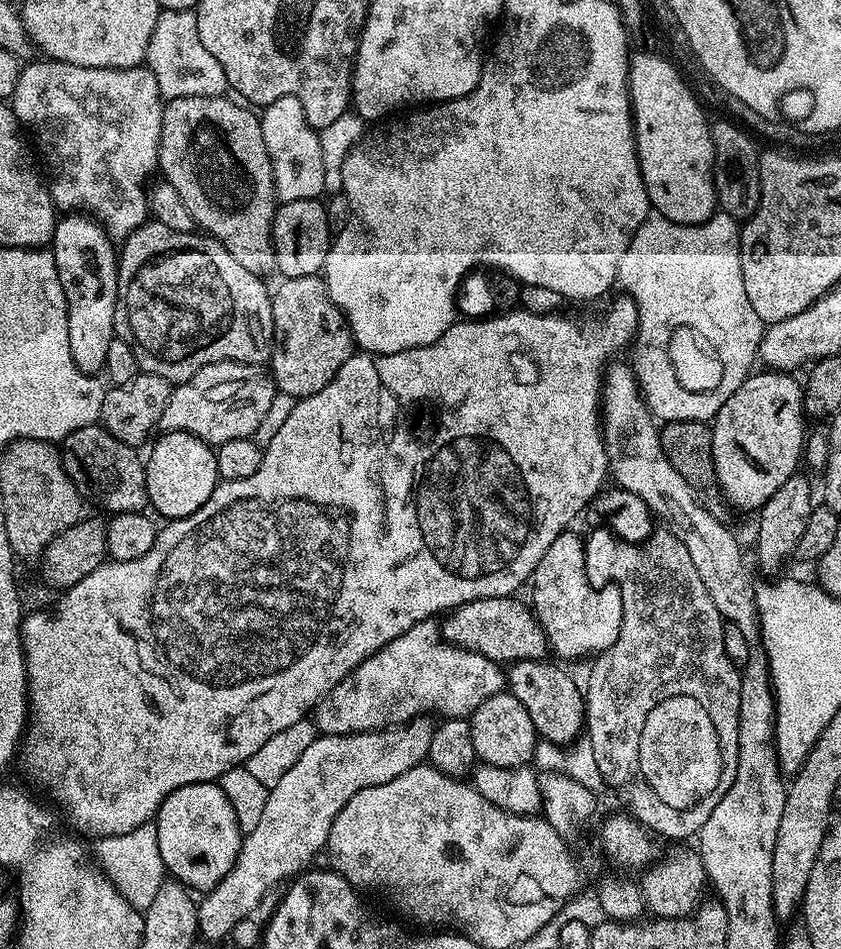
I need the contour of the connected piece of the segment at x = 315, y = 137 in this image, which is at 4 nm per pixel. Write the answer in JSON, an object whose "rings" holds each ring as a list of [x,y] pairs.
{"rings":[[[283,96],[270,102],[259,113],[262,138],[272,163],[272,181],[277,201],[315,200],[325,195],[324,151],[320,132],[306,122],[302,102],[296,96]]]}

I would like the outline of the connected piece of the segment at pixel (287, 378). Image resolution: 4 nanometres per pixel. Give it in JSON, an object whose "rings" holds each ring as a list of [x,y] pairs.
{"rings":[[[323,275],[284,278],[279,282],[272,292],[272,380],[277,392],[297,398],[318,394],[354,354],[348,320],[330,298]]]}

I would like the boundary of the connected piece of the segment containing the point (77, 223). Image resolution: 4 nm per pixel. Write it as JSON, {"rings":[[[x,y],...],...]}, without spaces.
{"rings":[[[64,214],[57,219],[50,251],[68,307],[70,354],[85,374],[96,374],[106,362],[106,350],[116,332],[118,252],[101,224],[87,214]]]}

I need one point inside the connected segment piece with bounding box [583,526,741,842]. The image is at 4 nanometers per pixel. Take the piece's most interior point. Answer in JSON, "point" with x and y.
{"point":[671,641]}

